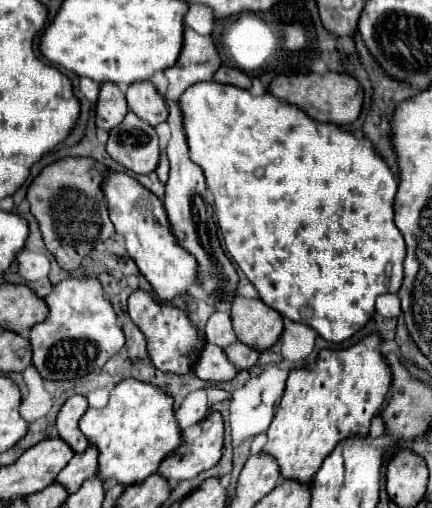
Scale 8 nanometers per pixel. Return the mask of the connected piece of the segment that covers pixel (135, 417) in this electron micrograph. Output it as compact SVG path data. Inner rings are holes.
M122 380L114 386L110 402L100 410L86 410L78 426L90 446L98 450L96 476L102 482L116 482L124 488L144 482L156 472L162 458L180 446L180 428L174 418L172 398L158 386Z

